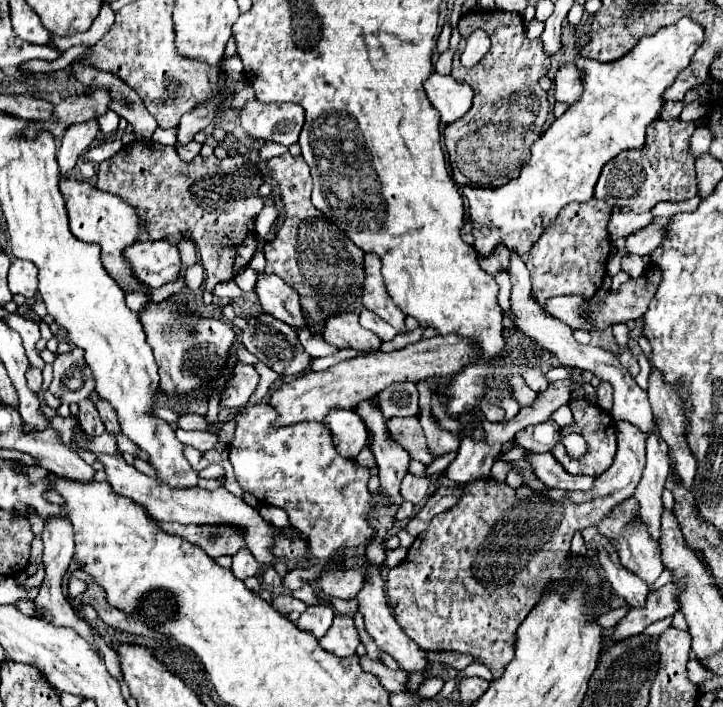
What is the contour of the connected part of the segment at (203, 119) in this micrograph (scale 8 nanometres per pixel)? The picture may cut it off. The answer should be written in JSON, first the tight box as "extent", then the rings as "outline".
{"extent":[178,104,214,144],"outline":[[[202,104],[202,108],[194,108],[182,116],[178,124],[178,144],[188,144],[194,140],[196,132],[208,128],[214,122],[214,104]]]}

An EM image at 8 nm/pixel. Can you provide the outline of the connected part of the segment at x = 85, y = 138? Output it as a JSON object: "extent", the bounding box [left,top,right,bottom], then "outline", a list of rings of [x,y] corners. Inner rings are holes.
{"extent":[56,120,100,178],"outline":[[[88,120],[88,122],[82,122],[82,124],[72,124],[66,130],[66,134],[62,138],[62,144],[60,144],[58,152],[56,152],[62,178],[68,178],[72,174],[78,158],[96,140],[98,132],[100,132],[100,128],[98,128],[96,120]]]}

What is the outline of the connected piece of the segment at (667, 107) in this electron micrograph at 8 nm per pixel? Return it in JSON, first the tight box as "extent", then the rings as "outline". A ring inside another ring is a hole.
{"extent":[660,102,685,120],"outline":[[[666,102],[664,105],[664,108],[662,109],[662,112],[660,113],[660,118],[664,119],[664,120],[669,120],[669,119],[673,119],[673,118],[677,118],[681,111],[682,111],[682,107],[683,104],[685,102]]]}

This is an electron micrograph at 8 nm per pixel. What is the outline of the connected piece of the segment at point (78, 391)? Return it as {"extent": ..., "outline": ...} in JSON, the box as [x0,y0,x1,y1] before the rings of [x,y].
{"extent":[48,348,94,404],"outline":[[[72,348],[70,352],[56,356],[54,378],[48,392],[66,404],[78,404],[90,398],[94,392],[94,380],[90,378],[90,368],[80,348]]]}

